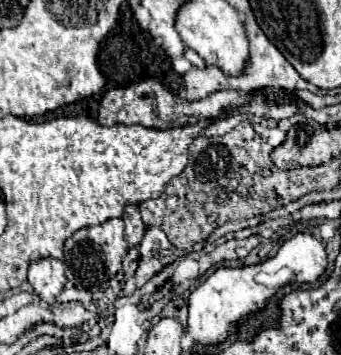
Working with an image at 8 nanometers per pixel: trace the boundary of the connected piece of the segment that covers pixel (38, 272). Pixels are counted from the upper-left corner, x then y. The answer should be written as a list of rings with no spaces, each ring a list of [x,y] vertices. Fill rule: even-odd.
[[[52,257],[32,263],[28,267],[28,283],[40,295],[42,301],[52,305],[66,283],[64,263],[58,259],[52,259]]]

